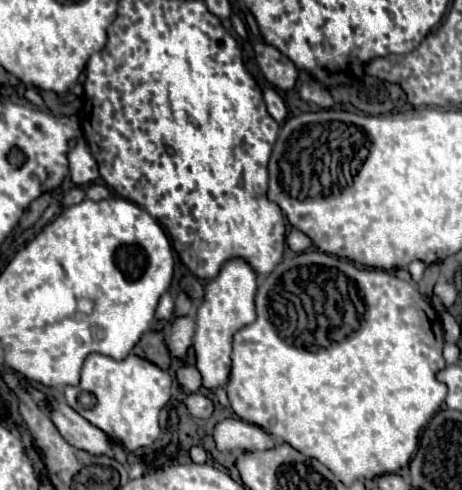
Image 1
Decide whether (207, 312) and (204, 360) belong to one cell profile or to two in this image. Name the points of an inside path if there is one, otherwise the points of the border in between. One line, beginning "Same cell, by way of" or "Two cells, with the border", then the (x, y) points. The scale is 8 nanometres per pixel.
Same cell, by way of (200, 336)

